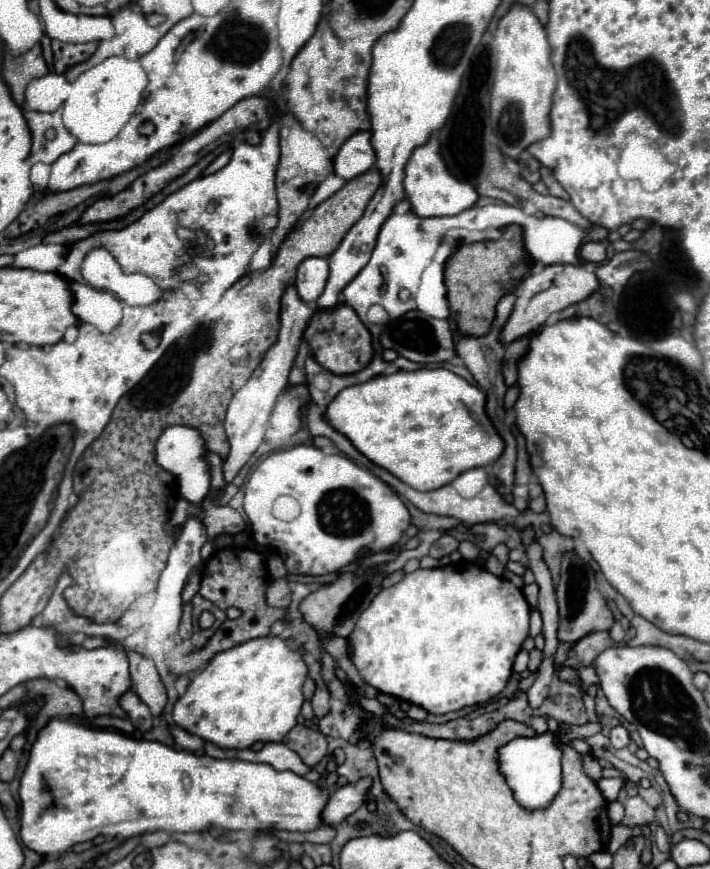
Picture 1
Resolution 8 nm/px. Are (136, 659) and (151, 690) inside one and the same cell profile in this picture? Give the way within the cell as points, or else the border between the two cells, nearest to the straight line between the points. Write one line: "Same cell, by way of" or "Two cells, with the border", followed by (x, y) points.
Same cell, by way of (133, 672)

